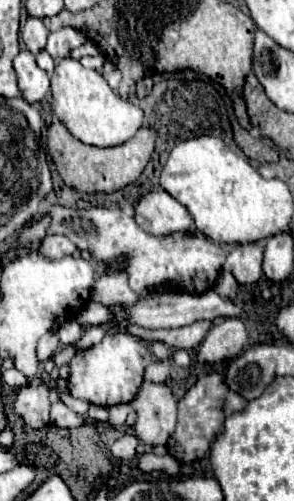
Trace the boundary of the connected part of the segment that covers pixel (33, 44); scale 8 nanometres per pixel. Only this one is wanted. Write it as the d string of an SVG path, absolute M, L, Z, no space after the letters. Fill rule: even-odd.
M29 17L27 23L25 23L25 27L21 29L21 37L25 41L25 47L31 49L31 53L39 53L45 47L47 35L49 35L47 27L37 17Z

